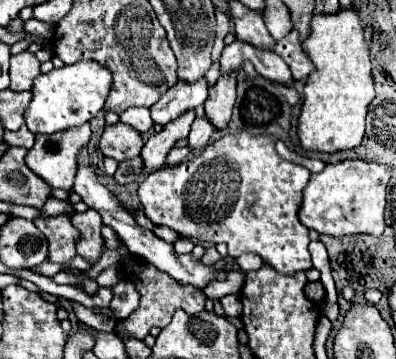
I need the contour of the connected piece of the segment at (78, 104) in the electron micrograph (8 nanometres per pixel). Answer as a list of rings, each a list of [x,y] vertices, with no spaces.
[[[82,60],[70,66],[54,68],[48,74],[42,74],[34,80],[32,102],[26,110],[26,126],[36,134],[54,134],[68,130],[72,126],[80,126],[92,120],[102,108],[112,88],[112,74],[100,62]]]

